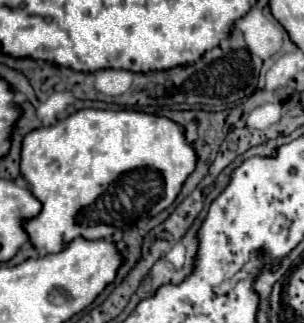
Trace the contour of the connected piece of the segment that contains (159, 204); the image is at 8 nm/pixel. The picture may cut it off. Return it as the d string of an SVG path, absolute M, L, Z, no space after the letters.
M84 108L84 110L74 112L72 116L68 116L66 120L62 120L62 122L58 122L58 124L54 124L54 126L34 130L34 132L30 132L30 134L24 138L24 144L22 144L22 162L20 162L20 170L22 170L24 178L32 184L34 196L42 202L42 212L40 212L36 218L32 218L32 220L26 222L26 232L28 232L28 236L30 236L30 242L32 242L38 250L44 250L44 252L62 252L62 250L64 250L64 244L72 242L72 240L78 238L78 236L84 236L84 238L88 238L88 240L112 238L114 232L124 230L124 228L130 228L130 226L134 226L138 220L156 216L156 214L160 214L164 208L168 208L168 206L176 200L176 196L178 196L184 180L194 172L196 162L198 162L198 154L196 154L194 146L186 140L184 128L182 128L180 124L176 124L174 120L164 118L164 116L144 114L144 112L136 112L136 110L96 110L96 108Z

